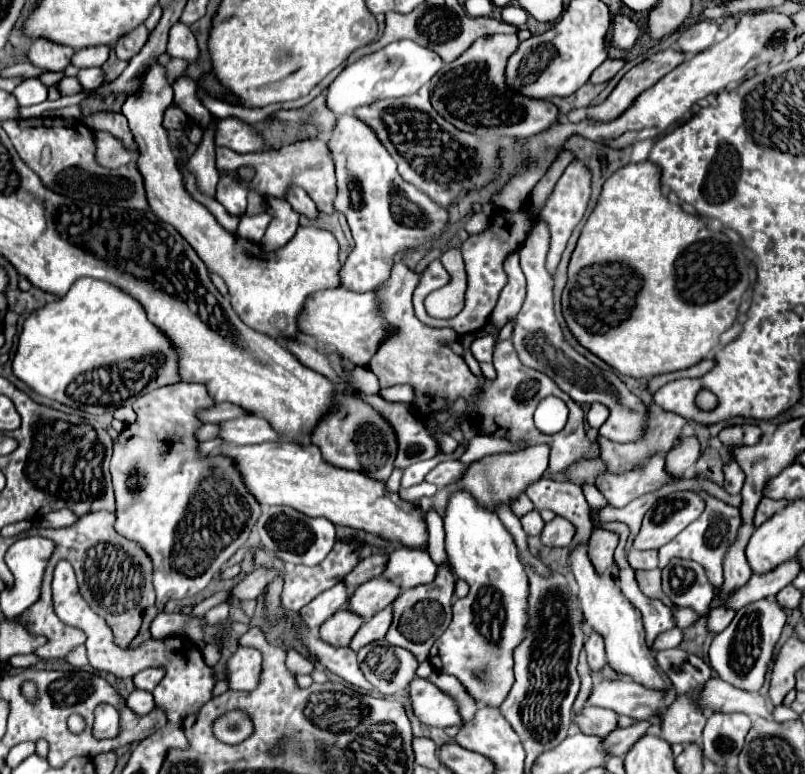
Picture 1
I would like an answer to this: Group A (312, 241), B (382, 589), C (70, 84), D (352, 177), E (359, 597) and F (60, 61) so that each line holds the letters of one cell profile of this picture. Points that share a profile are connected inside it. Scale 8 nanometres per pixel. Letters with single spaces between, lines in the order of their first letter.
A
B E
C
D
F

